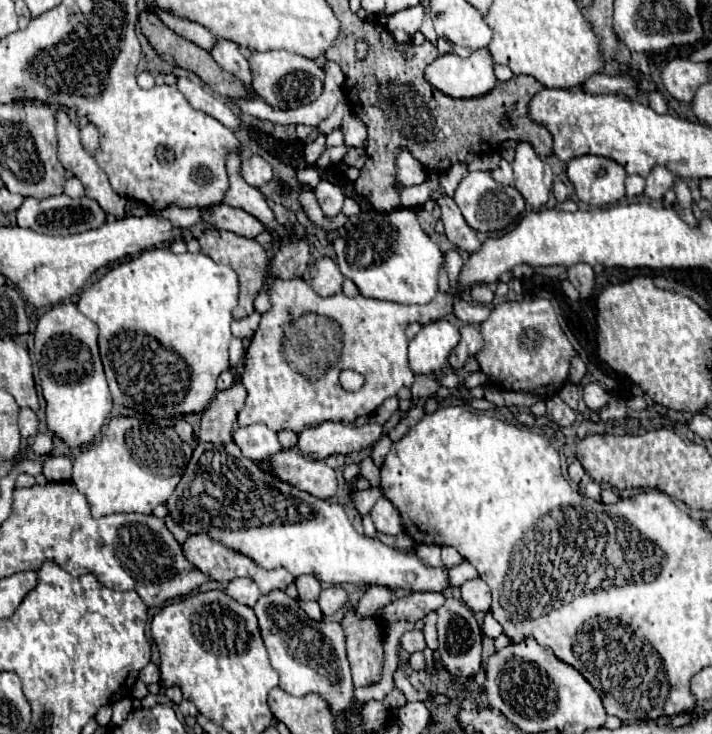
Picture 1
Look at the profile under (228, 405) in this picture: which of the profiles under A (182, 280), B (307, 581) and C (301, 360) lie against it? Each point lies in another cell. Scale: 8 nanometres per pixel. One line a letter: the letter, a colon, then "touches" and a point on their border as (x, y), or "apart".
A: touches (210, 402)
B: apart
C: touches (245, 399)

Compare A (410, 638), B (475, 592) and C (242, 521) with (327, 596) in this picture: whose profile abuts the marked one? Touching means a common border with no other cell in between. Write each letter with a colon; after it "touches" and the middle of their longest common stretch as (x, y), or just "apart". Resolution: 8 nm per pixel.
A: apart
B: apart
C: touches (333, 584)

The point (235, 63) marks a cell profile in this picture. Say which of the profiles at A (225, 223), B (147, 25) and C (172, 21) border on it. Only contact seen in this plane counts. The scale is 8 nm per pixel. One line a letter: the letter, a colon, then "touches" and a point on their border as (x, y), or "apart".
A: apart
B: touches (227, 71)
C: touches (213, 45)

